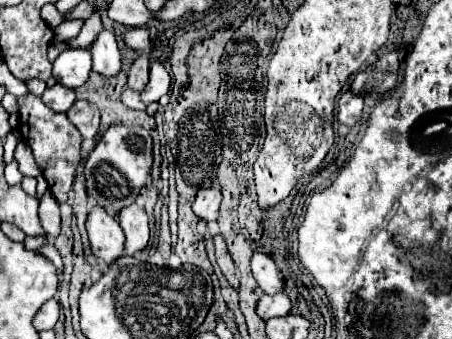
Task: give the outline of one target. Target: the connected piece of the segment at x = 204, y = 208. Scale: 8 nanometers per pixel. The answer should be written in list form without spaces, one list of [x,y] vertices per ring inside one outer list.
[[[201,189],[195,197],[193,203],[193,211],[199,219],[211,223],[217,221],[217,213],[219,213],[219,203],[221,203],[221,191],[217,189]]]

